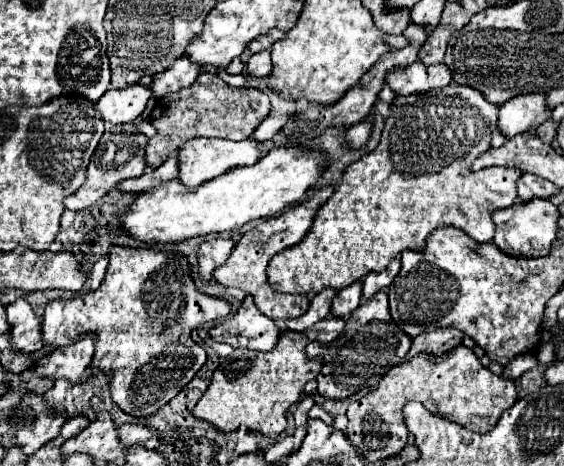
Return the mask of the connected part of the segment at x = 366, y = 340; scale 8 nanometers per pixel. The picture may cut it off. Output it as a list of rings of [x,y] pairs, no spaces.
[[[386,292],[374,294],[374,298],[364,300],[352,316],[346,320],[344,334],[330,344],[310,342],[306,348],[308,358],[320,358],[322,370],[316,376],[318,394],[330,400],[344,400],[362,388],[372,388],[380,382],[380,378],[394,368],[396,364],[404,362],[404,356],[410,350],[410,338],[392,322],[388,310],[388,296]]]

